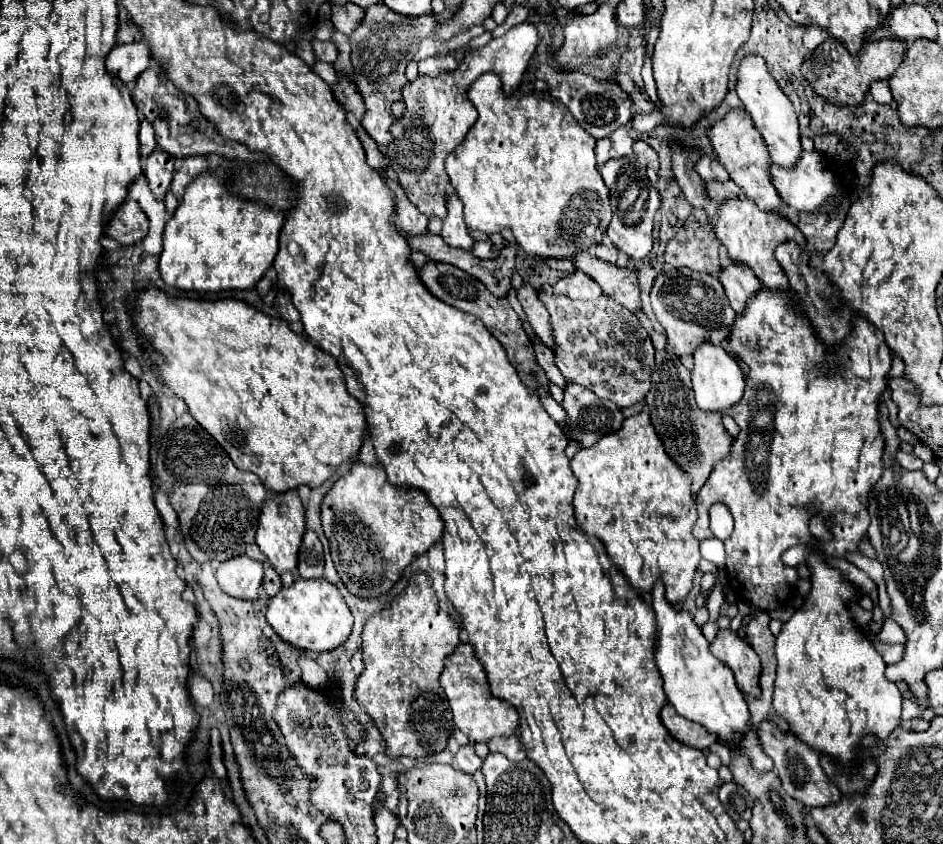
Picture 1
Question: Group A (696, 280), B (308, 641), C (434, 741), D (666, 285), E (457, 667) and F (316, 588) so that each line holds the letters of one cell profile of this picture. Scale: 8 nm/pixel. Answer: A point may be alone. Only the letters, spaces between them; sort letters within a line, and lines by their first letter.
A D
B F
C
E

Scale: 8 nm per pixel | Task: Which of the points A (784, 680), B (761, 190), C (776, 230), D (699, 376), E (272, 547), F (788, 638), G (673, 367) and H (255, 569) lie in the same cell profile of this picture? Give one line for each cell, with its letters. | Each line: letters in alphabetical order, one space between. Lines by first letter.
A F
B
C
D
E
G
H

